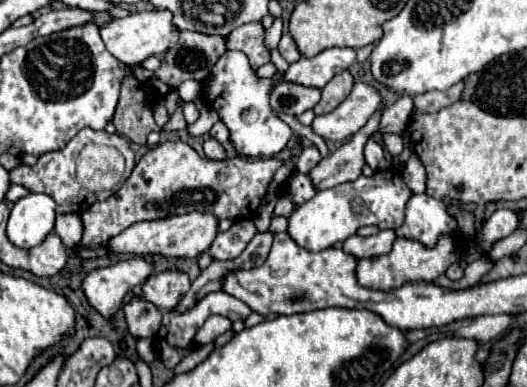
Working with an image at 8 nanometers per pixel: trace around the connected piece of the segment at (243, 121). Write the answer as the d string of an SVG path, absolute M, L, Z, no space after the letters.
M227 50L213 66L213 78L205 82L205 100L213 110L219 112L221 120L227 124L231 132L231 142L235 144L239 156L269 158L273 154L279 154L293 136L293 130L273 114L269 102L263 102L263 94L269 94L273 80L275 78L257 78L243 52Z

